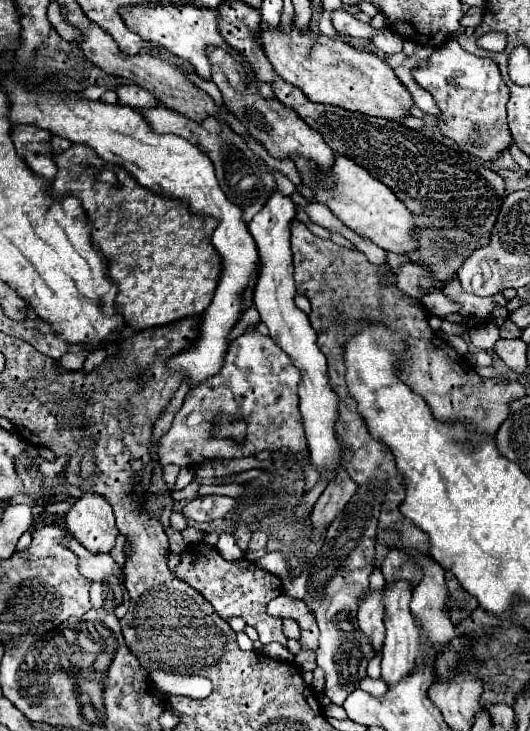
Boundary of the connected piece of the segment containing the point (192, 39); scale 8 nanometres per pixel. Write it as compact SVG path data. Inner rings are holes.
M147 2L135 6L135 8L121 8L123 20L127 24L127 28L135 34L139 34L143 40L147 40L149 44L157 44L161 48L165 48L167 52L171 52L173 56L189 62L195 68L195 74L203 80L211 80L211 62L207 56L207 46L211 48L223 48L225 52L229 52L245 70L247 76L247 84L251 84L255 80L255 72L251 70L249 62L243 58L243 54L239 54L235 48L231 48L225 38L219 32L219 16L215 12L207 12L207 8L191 8L191 6L157 6L151 8Z

